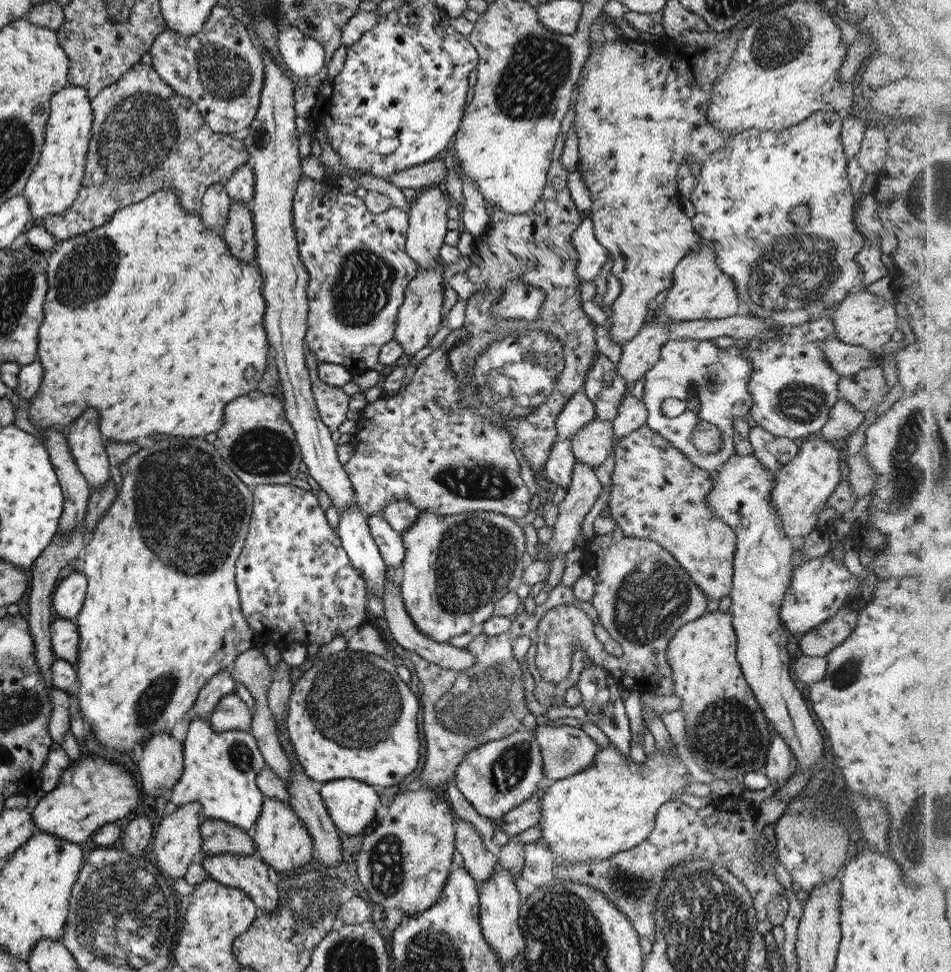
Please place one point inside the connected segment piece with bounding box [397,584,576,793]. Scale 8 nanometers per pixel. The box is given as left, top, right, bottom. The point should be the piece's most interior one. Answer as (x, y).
(462, 709)

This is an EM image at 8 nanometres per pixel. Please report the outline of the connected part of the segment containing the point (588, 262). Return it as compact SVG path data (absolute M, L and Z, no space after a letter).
M581 219L572 232L572 245L578 256L575 274L580 281L592 281L603 268L608 252L595 240L592 222Z

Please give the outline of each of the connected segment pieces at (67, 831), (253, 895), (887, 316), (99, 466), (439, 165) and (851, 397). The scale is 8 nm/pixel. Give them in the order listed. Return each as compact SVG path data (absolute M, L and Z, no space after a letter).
M97 755L81 756L67 765L55 788L37 802L30 812L31 822L37 832L47 832L59 840L87 846L89 837L100 826L123 820L135 810L142 798L140 784L121 763Z
M217 854L217 856L198 857L198 861L211 880L245 892L251 898L251 902L255 903L258 912L270 913L275 910L275 905L279 902L281 894L277 886L269 882L267 864L263 864L256 855Z
M856 289L846 295L839 303L835 304L830 313L835 339L847 345L859 345L871 352L880 352L881 346L889 342L889 336L900 328L900 318L897 309L887 300L873 296L864 289Z
M87 408L65 428L68 451L75 461L79 474L87 482L89 492L103 488L110 479L105 440L97 428L97 412Z
M443 160L425 161L424 163L400 170L385 180L400 188L413 188L421 190L433 186L439 186L446 179L447 166Z
M874 364L855 375L839 378L838 396L847 399L847 404L851 404L857 412L874 412L889 391L882 374L884 369Z

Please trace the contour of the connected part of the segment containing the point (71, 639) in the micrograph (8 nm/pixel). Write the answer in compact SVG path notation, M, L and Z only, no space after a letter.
M59 619L50 624L50 649L55 658L76 667L78 661L78 632L72 620Z

